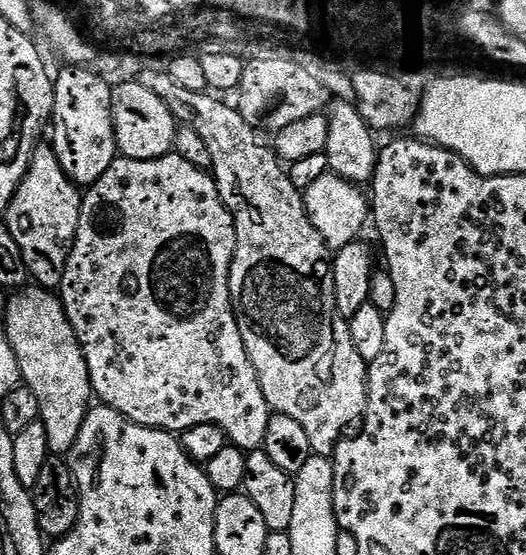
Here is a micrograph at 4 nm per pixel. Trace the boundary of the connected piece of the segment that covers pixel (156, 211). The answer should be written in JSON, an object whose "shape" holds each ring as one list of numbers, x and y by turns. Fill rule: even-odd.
{"shape":[[176,152,167,153,155,160,135,160,119,156,111,164,111,168,107,168,107,172,99,176,95,185,84,191,79,212,79,228,65,265,59,297,87,360,89,383,93,385,93,393,104,405,127,416,127,420,135,424,143,424,156,430,180,432,195,428,195,424,215,424,232,445,252,452,265,445,271,411,263,396,263,388,259,388,259,376,247,356,247,348,243,344,243,336,239,332,239,324,233,311,229,273,236,243,233,217,231,212,227,212,219,196,217,181,210,171,195,168,195,164,183,160]]}

